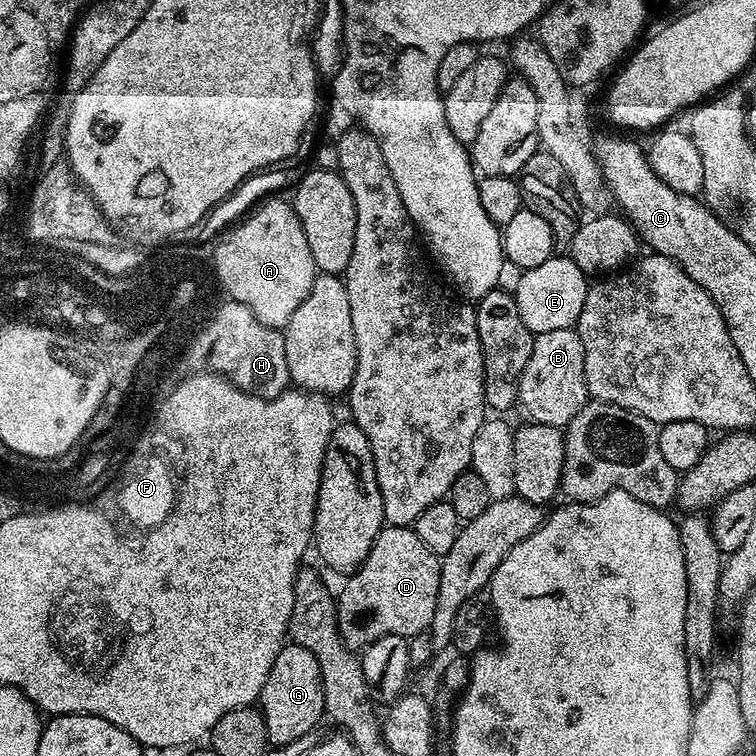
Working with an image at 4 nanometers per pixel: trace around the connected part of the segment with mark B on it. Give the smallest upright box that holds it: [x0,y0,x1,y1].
[519,327,590,429]

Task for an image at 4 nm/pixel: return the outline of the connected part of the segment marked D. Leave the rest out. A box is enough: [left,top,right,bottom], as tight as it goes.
[336,527,441,650]

